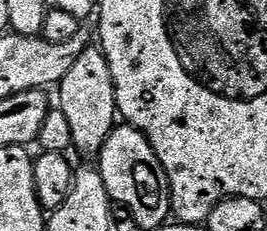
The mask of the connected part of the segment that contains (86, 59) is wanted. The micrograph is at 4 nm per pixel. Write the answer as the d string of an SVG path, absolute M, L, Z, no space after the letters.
M92 44L87 50L82 52L77 62L73 64L67 75L58 82L59 102L57 98L57 109L65 112L69 119L69 128L73 128L73 140L71 141L74 153L84 154L91 160L98 159L99 153L105 148L105 140L115 130L117 125L117 96L115 95L115 85L113 84L113 72L109 72L109 60L105 60L102 49L98 45Z

